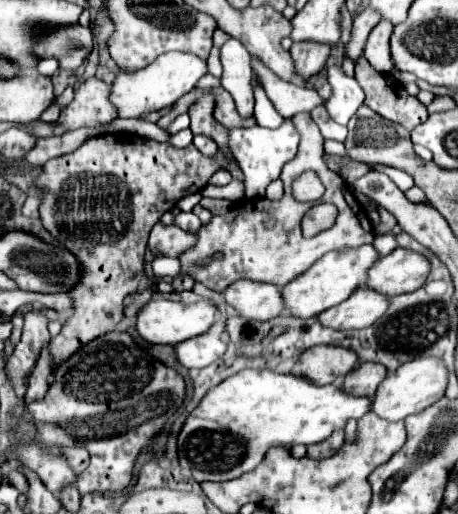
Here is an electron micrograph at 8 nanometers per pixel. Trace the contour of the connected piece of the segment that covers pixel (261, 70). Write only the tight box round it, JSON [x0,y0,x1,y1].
[252,56,324,118]

